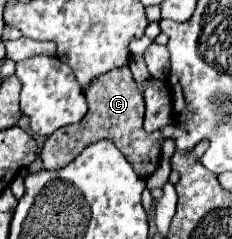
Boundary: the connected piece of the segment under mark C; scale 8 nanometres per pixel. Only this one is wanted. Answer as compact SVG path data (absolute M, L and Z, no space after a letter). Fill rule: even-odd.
M128 67L114 69L106 75L100 77L102 85L90 85L86 91L86 101L88 101L88 113L84 115L82 121L62 127L58 133L52 133L46 143L40 149L40 157L44 163L44 169L58 171L66 167L84 147L90 143L96 143L98 139L110 139L122 155L128 159L128 163L134 167L136 175L142 179L148 179L160 165L160 153L164 139L161 132L146 133L142 127L144 119L144 99L142 93L136 87L136 81L132 79L132 73Z

